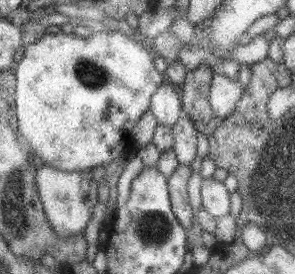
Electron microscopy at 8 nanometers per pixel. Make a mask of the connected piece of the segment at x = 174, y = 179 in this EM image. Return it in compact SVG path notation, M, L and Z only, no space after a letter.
M179 164L167 178L171 209L184 230L190 230L195 221L186 191L191 173L190 165Z

